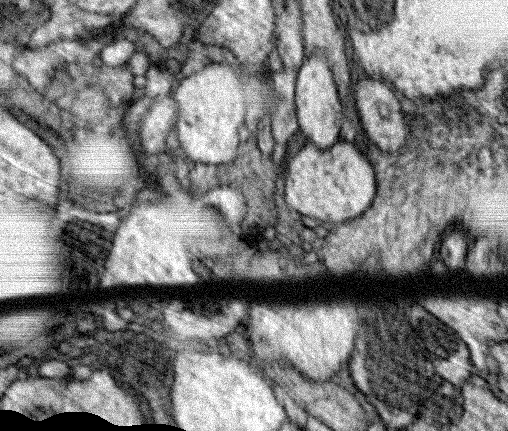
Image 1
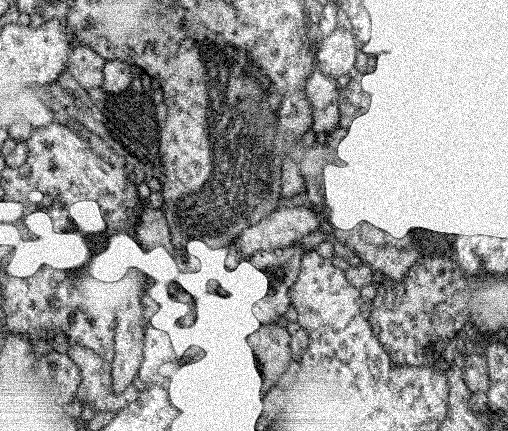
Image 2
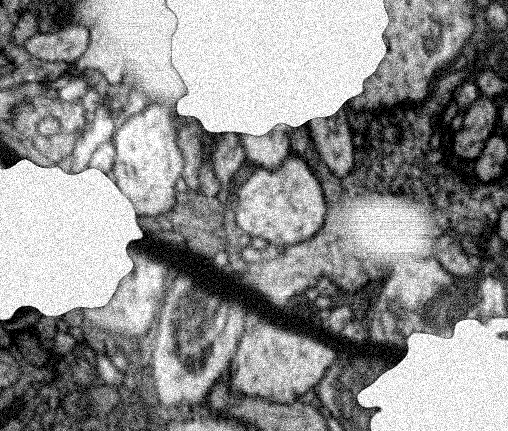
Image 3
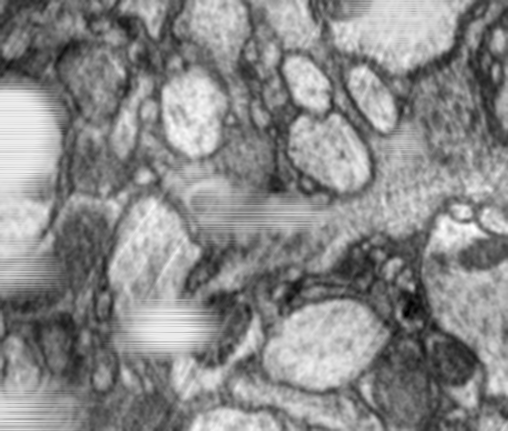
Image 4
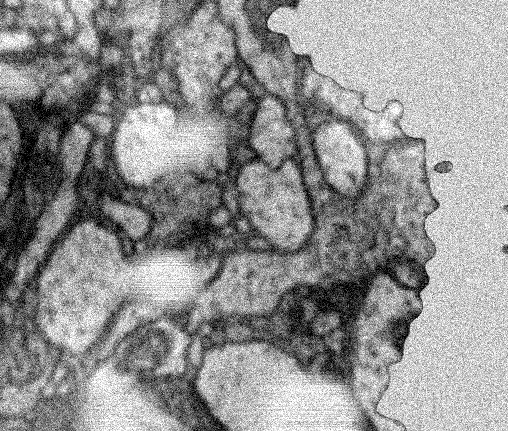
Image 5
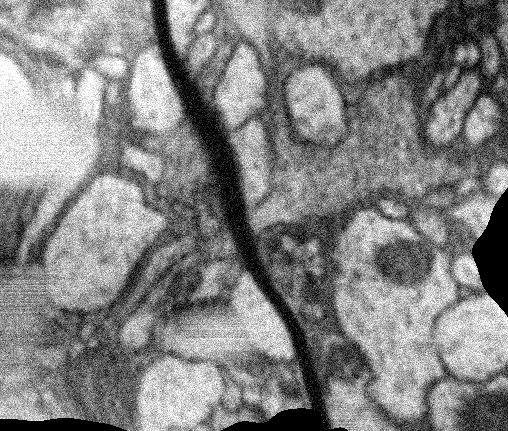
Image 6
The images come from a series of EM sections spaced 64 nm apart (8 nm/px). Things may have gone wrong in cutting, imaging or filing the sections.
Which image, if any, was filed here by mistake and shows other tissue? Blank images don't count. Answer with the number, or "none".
2

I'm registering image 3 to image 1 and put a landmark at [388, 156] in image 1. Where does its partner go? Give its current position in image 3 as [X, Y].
[335, 175]

